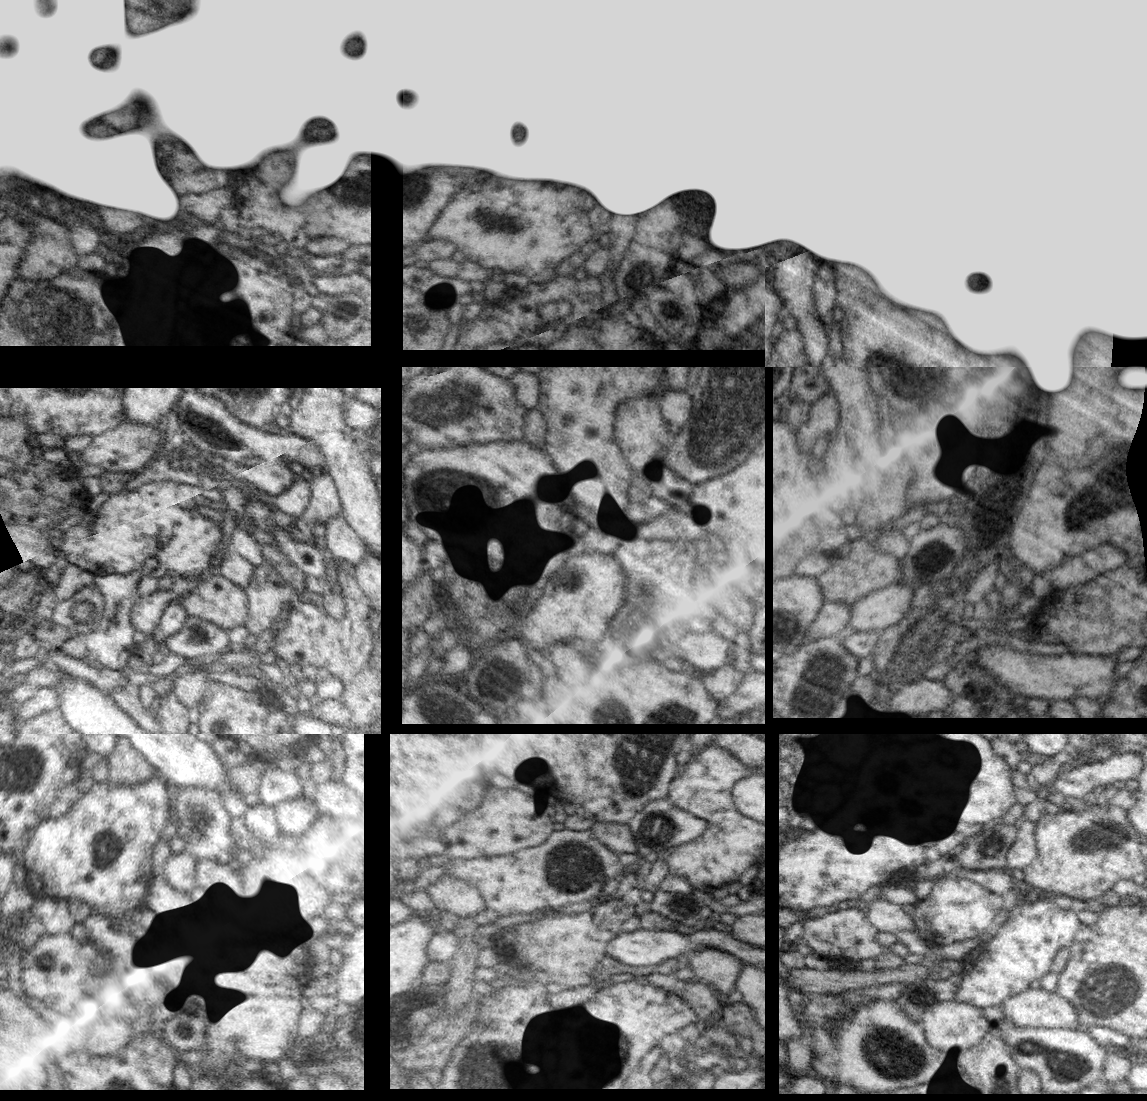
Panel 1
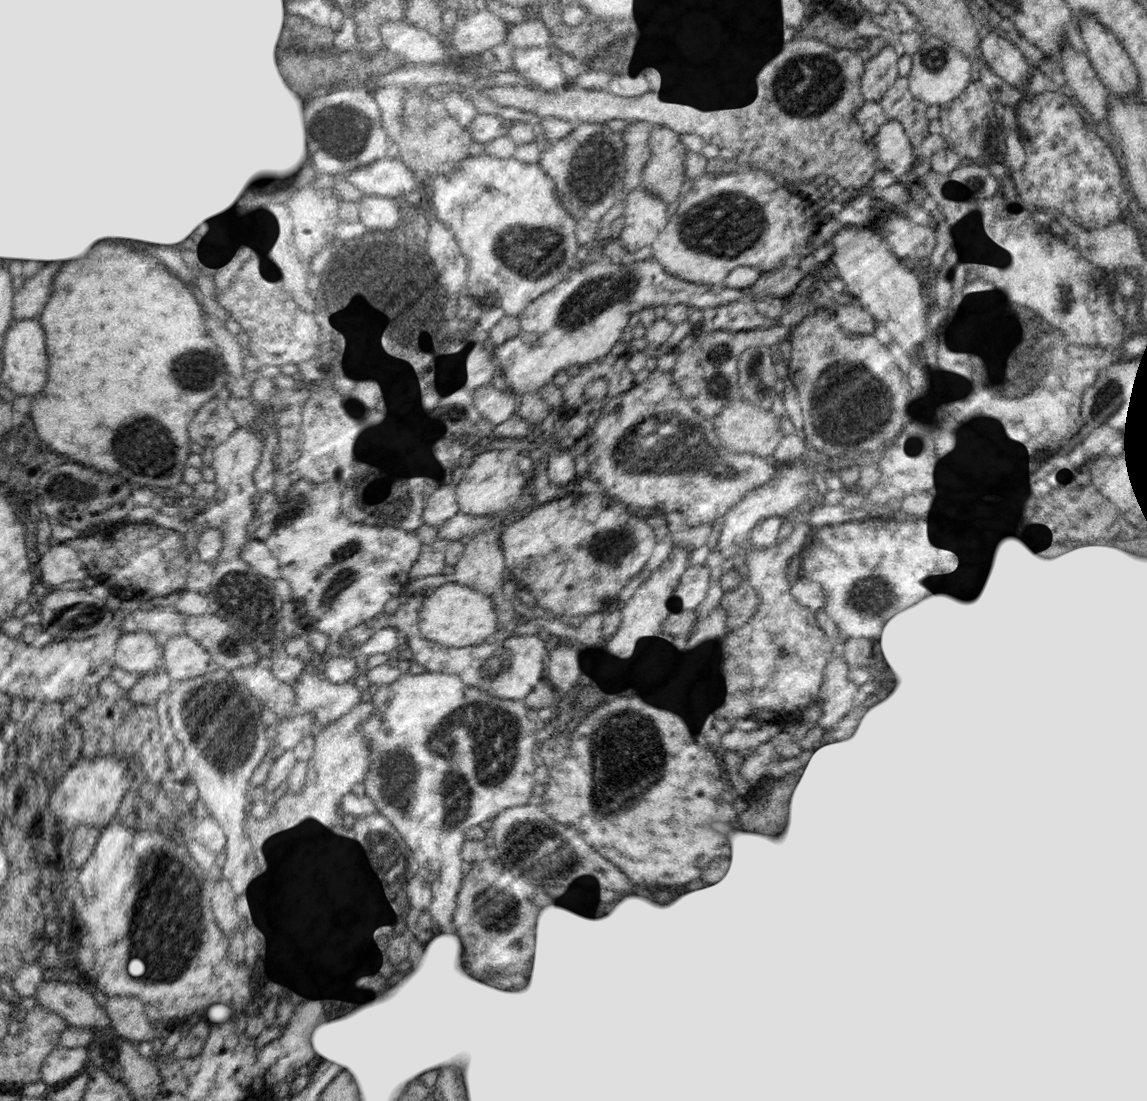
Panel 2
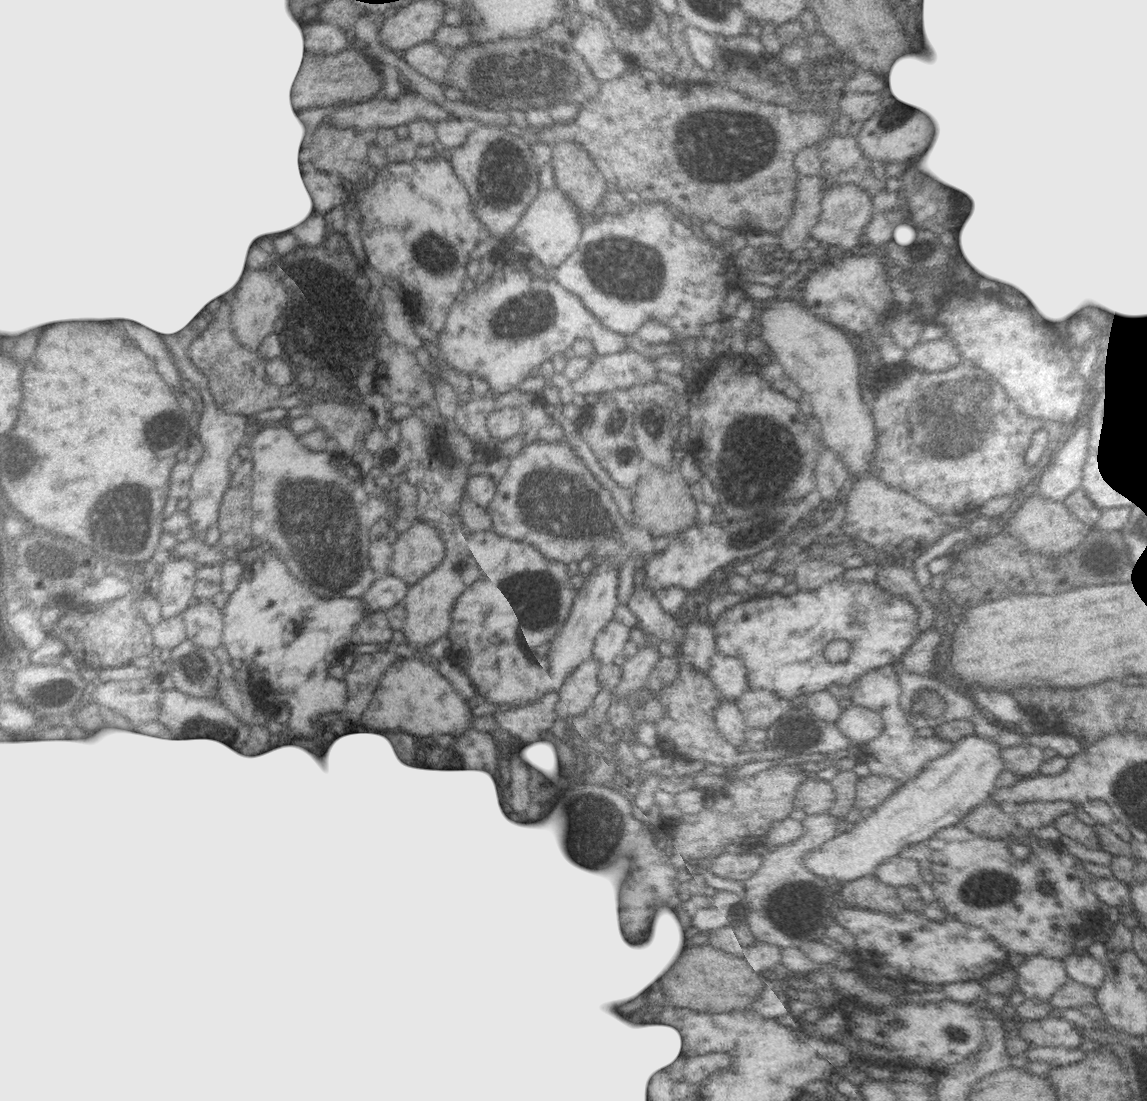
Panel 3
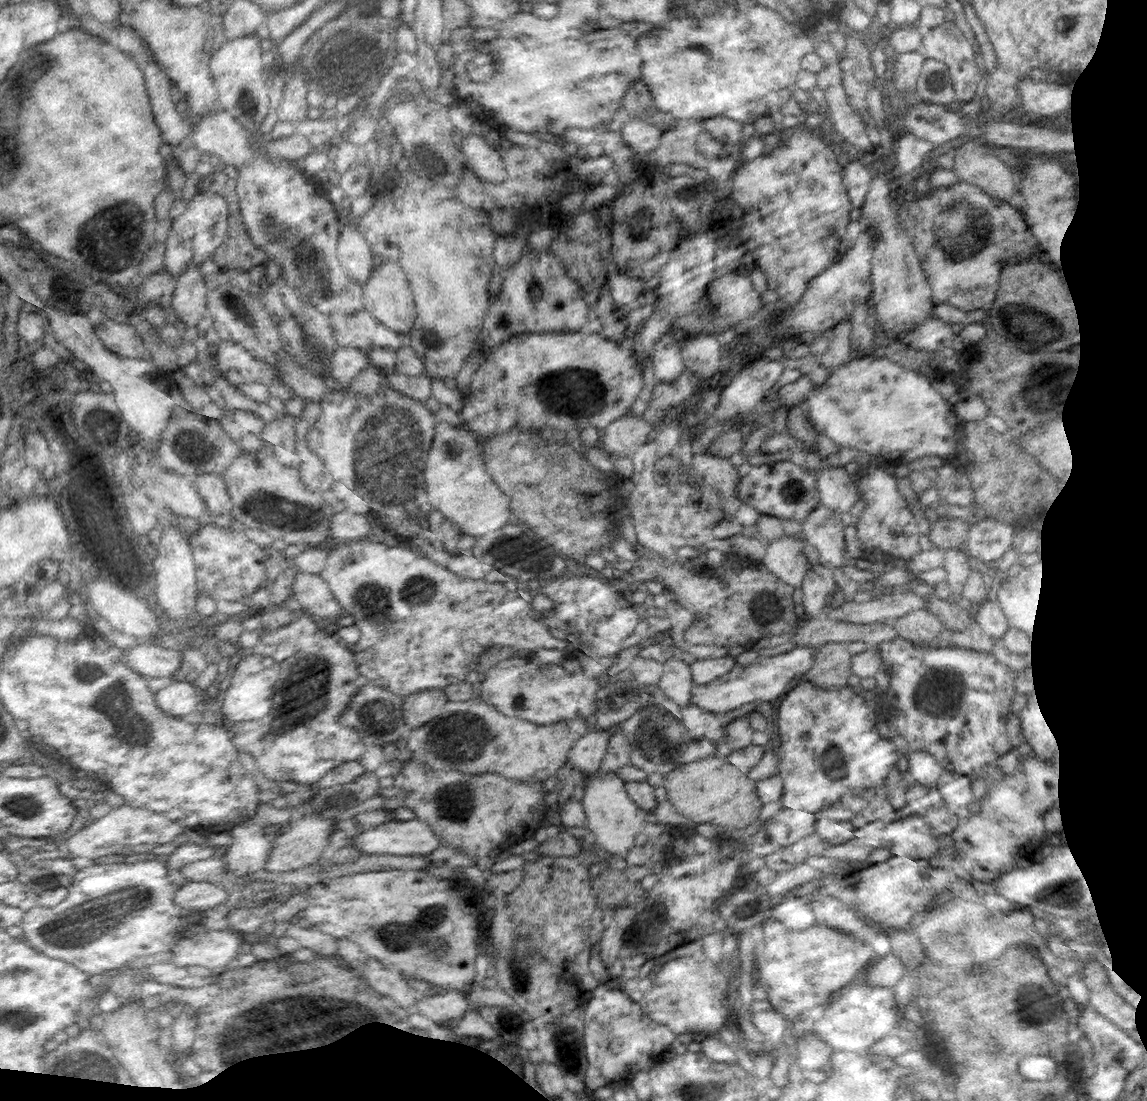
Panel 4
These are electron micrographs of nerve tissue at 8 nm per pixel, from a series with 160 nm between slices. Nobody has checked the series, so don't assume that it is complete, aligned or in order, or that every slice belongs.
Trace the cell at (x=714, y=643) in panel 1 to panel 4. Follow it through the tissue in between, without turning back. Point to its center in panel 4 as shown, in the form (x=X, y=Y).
(x=346, y=526)

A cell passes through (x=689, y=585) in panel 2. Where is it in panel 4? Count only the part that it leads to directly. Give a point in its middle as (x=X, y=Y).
(x=665, y=396)

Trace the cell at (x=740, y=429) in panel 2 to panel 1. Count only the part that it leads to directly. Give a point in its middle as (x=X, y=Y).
(x=318, y=419)

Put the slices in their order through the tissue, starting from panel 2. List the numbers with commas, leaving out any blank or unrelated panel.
2, 3, 1, 4

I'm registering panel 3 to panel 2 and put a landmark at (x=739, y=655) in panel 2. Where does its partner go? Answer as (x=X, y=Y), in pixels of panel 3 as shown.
(x=647, y=711)

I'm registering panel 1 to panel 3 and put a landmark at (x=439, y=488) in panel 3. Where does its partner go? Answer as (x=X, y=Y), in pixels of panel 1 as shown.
(x=582, y=395)

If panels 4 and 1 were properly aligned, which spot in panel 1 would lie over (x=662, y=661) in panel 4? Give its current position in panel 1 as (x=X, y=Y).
(x=321, y=778)

